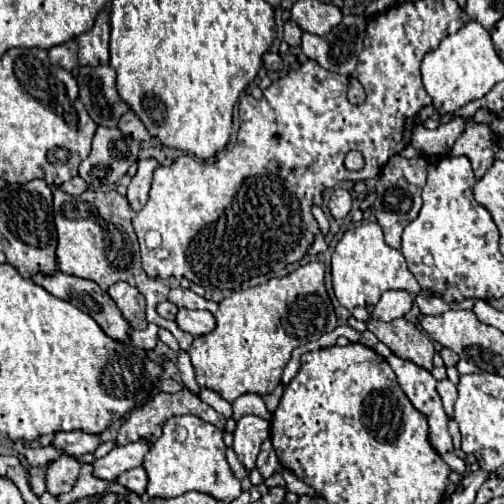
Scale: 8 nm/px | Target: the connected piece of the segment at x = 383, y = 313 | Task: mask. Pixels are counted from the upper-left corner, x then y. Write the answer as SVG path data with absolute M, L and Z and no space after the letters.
M388 290L382 294L380 302L372 310L372 320L392 322L396 318L402 318L406 312L410 312L412 296L406 290Z

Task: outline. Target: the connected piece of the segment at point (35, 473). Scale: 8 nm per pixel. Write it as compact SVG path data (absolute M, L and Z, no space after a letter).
M30 466L26 470L26 478L28 478L28 484L32 488L32 492L36 496L42 496L46 492L46 484L44 484L44 472L46 472L46 466Z

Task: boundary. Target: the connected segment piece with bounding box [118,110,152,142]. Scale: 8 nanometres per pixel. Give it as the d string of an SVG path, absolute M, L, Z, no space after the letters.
M128 110L128 112L120 118L118 128L124 132L124 136L134 138L134 140L138 140L138 142L146 142L146 140L152 138L152 136L148 134L148 130L144 128L142 120L140 120L132 110Z

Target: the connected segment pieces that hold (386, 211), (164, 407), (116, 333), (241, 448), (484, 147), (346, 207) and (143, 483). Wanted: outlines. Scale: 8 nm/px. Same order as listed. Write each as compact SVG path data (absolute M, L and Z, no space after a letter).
M394 156L392 160L388 160L388 164L384 166L384 174L376 182L374 212L376 212L378 224L384 230L386 244L392 246L394 250L400 250L404 228L418 216L418 212L422 208L420 192L422 192L422 188L426 184L426 168L428 168L428 164L420 156L412 158L412 160L402 158L402 156Z
M188 388L176 392L176 394L166 394L166 392L160 392L152 402L148 402L146 406L142 408L136 408L130 418L120 426L118 430L118 438L116 442L120 446L124 444L130 444L130 442L138 442L138 440L150 440L154 442L154 438L160 438L160 432L162 432L162 426L166 424L166 420L170 420L172 416L182 416L182 414L192 414L192 416L198 416L202 418L204 422L210 422L214 424L216 428L224 430L224 424L226 424L226 418L222 414L218 414L214 408L210 408L208 404L204 404L196 394L192 394Z
M56 272L52 276L42 276L42 274L36 274L32 278L36 284L40 284L44 290L48 290L50 294L54 294L56 298L62 298L62 300L68 300L70 304L74 304L76 308L80 308L82 312L86 312L88 316L92 316L98 326L104 330L106 336L112 336L112 340L120 340L124 344L130 342L130 324L128 320L124 320L124 316L120 316L120 310L116 308L116 302L104 292L100 290L100 286L92 280L84 280L84 278L76 278L76 276L68 276L68 274L62 274L62 272Z
M242 416L236 422L234 430L234 452L240 458L240 462L246 466L246 470L252 470L256 464L256 456L260 452L260 444L270 438L270 422L258 418L258 416Z
M474 120L466 122L464 132L452 146L450 156L468 156L474 168L474 176L482 178L494 162L498 150L498 136L488 124L476 124Z
M340 188L340 190L336 190L336 192L332 194L330 204L328 204L328 210L330 210L330 214L332 214L336 220L340 220L340 218L344 218L344 216L350 212L350 206L352 206L352 196L350 196L350 192Z
M142 466L140 468L132 468L128 472L122 472L116 480L122 486L126 486L128 490L136 492L138 496L142 496L146 492L146 486L148 486L148 476L146 476L146 470Z

